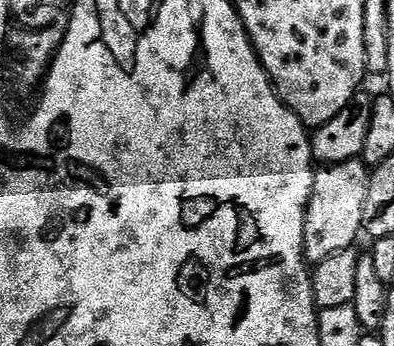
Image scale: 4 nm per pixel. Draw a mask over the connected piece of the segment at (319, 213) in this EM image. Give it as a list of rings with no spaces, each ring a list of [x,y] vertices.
[[[352,158],[348,162],[324,164],[316,170],[314,188],[304,217],[304,256],[309,263],[321,262],[335,254],[341,254],[343,250],[353,249],[357,245],[356,237],[361,237],[364,229],[364,204],[369,177],[370,168],[360,158]]]

